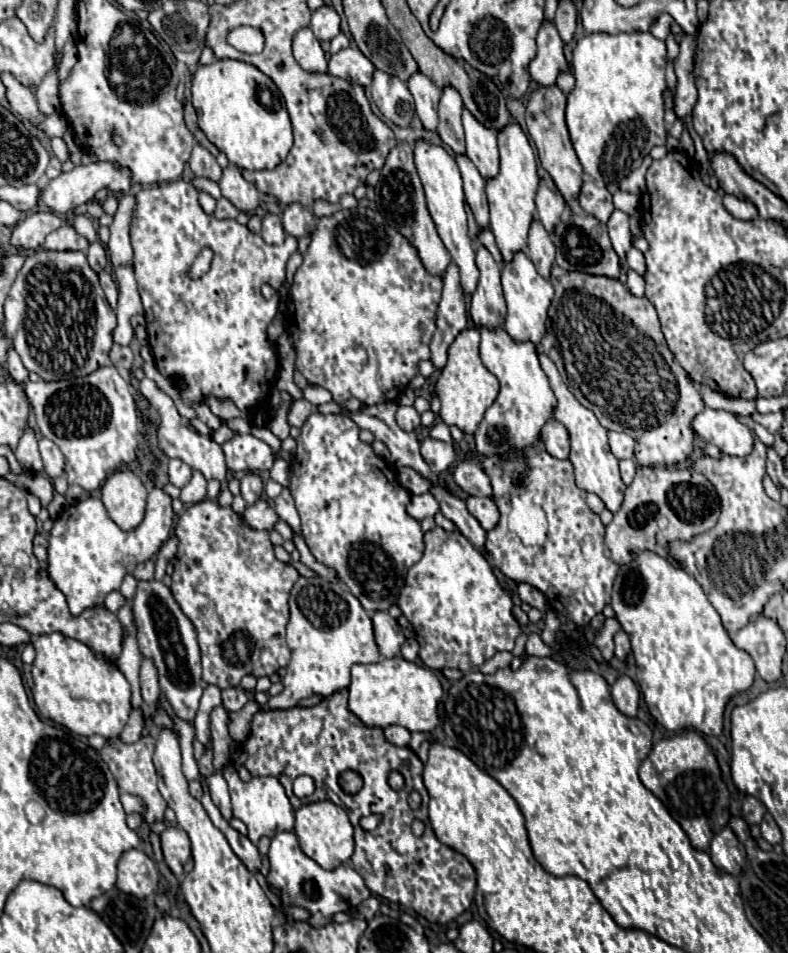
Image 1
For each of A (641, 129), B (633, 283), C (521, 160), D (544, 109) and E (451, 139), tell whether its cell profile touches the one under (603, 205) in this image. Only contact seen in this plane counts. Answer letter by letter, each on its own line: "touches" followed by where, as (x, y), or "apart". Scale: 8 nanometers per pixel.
A: touches (596, 183)
B: apart
C: apart
D: touches (580, 186)
E: apart

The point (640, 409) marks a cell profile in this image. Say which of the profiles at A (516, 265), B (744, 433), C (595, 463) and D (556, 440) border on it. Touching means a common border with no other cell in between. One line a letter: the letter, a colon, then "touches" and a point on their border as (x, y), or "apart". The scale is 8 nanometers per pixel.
A: touches (546, 311)
B: touches (692, 421)
C: touches (572, 392)
D: apart

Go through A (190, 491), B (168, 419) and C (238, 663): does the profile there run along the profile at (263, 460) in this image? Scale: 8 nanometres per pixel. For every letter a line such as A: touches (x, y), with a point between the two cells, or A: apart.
A: apart
B: touches (225, 459)
C: apart

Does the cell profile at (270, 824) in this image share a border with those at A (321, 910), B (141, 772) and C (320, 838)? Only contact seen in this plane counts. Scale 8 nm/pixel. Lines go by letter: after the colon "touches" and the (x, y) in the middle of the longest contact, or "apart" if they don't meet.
A: touches (281, 832)
B: apart
C: touches (293, 819)

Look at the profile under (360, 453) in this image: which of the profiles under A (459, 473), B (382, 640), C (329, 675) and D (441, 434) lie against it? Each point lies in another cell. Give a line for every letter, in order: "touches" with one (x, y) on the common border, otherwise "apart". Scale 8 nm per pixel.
A: apart
B: touches (379, 610)
C: touches (355, 596)
D: apart

